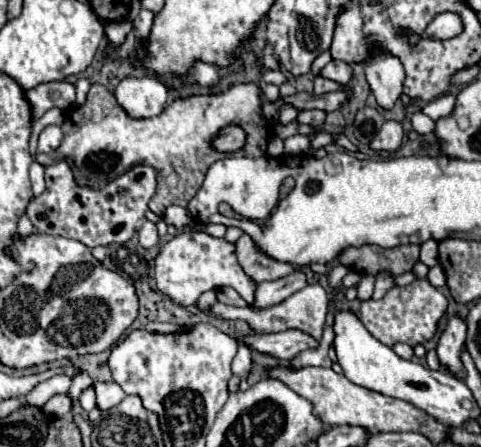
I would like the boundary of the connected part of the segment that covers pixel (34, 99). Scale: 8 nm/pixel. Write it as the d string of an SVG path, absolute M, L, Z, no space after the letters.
M53 81L53 83L43 83L25 93L29 97L29 103L33 105L33 119L41 117L41 113L49 111L51 107L67 109L73 103L75 97L75 87L67 81Z

